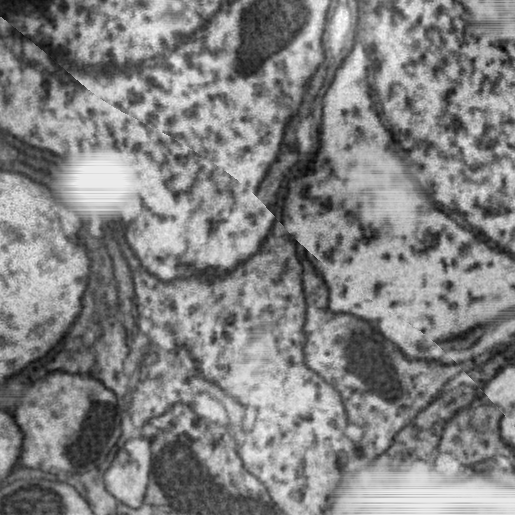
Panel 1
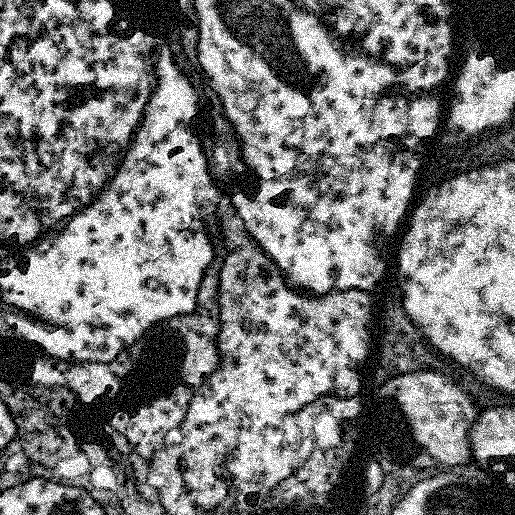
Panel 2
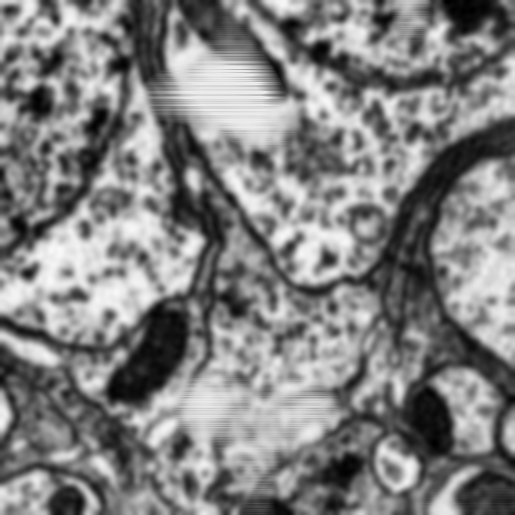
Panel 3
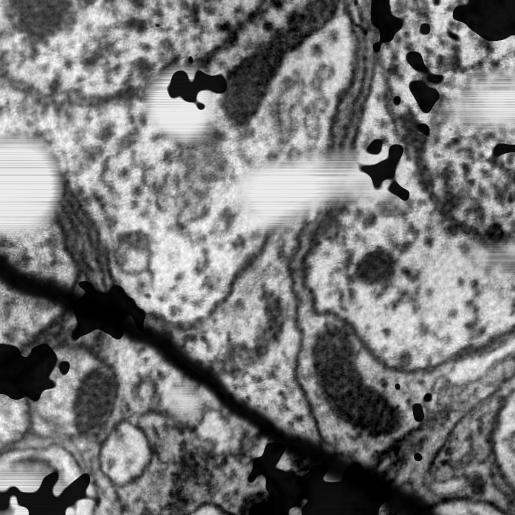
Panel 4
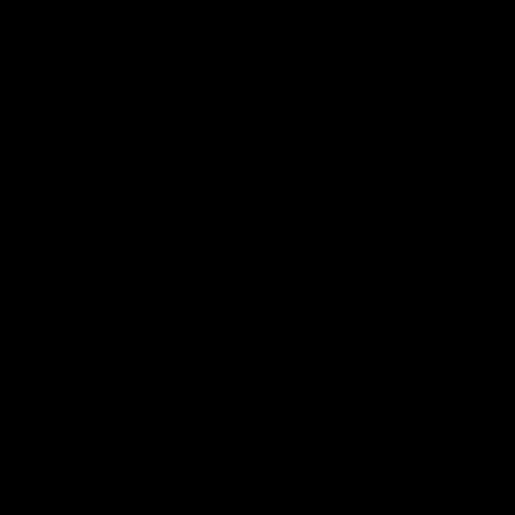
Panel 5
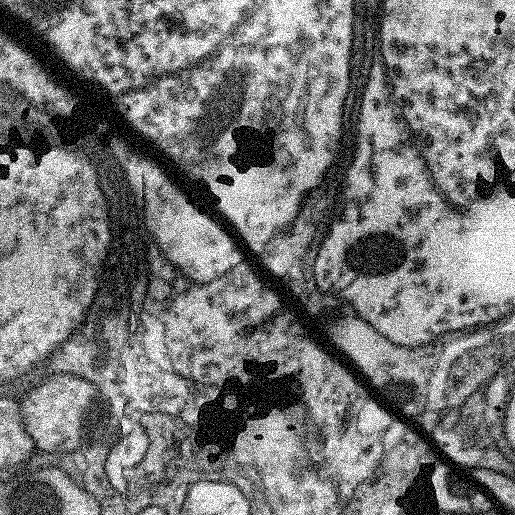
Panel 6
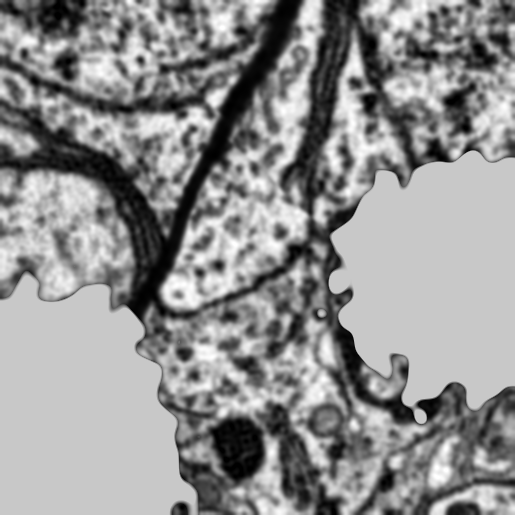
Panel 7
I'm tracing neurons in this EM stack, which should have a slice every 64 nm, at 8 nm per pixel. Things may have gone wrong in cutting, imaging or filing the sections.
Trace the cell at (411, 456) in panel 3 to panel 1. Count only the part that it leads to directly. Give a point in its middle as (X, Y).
(127, 477)

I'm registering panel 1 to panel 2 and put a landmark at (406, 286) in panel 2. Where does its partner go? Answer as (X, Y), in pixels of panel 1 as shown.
(83, 288)

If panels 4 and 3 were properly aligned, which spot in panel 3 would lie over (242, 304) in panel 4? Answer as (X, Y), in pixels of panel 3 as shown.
(257, 278)

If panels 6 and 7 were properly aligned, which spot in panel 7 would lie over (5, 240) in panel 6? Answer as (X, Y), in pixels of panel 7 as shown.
(28, 259)

